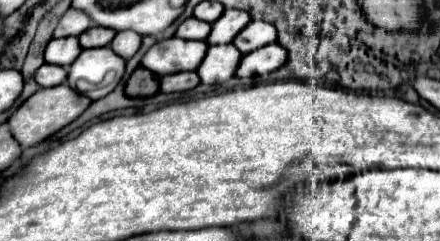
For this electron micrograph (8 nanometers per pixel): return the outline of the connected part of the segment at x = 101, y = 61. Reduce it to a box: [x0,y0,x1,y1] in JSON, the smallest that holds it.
[68,47,126,101]

